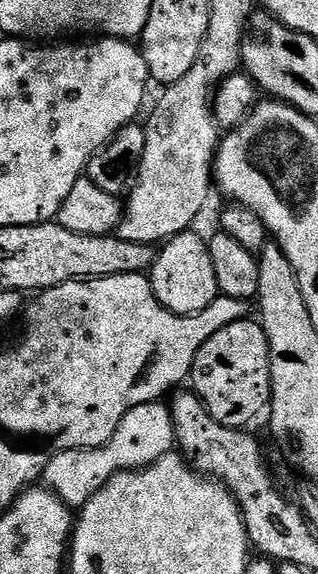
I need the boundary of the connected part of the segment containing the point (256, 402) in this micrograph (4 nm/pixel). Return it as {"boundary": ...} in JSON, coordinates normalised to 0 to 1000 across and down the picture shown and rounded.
{"boundary":[[[770,554],[723,561],[723,568],[698,568],[698,575],[664,585],[635,610],[623,610],[597,669],[689,739],[714,746],[777,747],[780,737],[827,711],[833,716],[846,709],[855,693],[849,603],[824,566],[802,556]]]}

